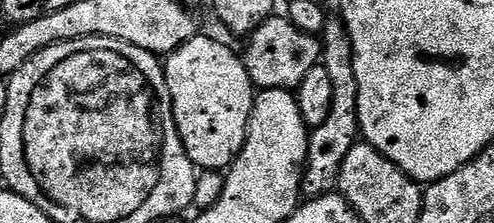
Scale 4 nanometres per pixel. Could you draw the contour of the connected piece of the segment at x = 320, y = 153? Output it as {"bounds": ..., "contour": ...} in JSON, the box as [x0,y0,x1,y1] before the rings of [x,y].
{"bounds":[302,18,360,199],"contour":[[[327,18],[320,42],[322,45],[320,65],[328,69],[328,77],[332,77],[332,109],[328,113],[328,121],[324,121],[324,125],[315,127],[310,132],[306,171],[302,174],[302,193],[306,199],[318,199],[322,195],[331,194],[337,188],[340,165],[344,165],[344,157],[348,157],[348,149],[352,149],[352,145],[360,139],[358,86],[352,37],[341,18]]]}

